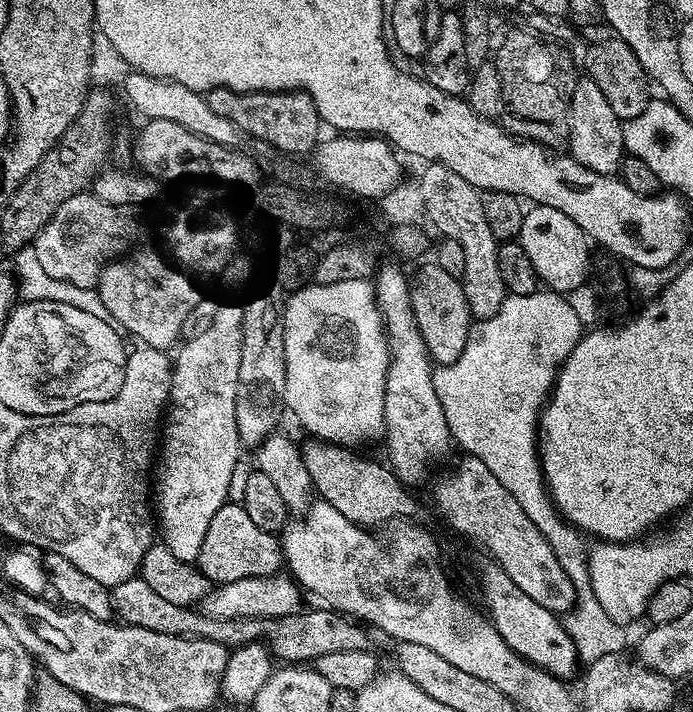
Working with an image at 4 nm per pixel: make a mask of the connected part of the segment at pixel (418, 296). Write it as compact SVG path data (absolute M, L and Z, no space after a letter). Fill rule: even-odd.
M434 262L422 265L413 275L409 289L411 308L419 333L428 350L429 359L438 366L453 364L465 349L474 317L466 302L463 283Z

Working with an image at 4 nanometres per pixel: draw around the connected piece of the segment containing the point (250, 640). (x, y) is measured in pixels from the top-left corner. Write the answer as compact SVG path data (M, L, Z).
M139 575L116 585L111 589L111 593L115 615L123 623L146 630L158 630L158 634L190 636L229 646L254 644L265 640L275 659L280 662L312 662L322 654L334 654L342 650L367 652L370 648L368 636L363 632L365 629L335 610L301 610L295 616L277 616L274 620L216 620L192 608L174 606L174 602L164 601L150 586L146 586L146 582L141 580Z

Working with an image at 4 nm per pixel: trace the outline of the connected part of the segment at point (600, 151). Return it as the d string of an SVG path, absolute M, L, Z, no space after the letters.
M587 76L577 79L571 96L571 113L568 115L568 152L576 161L595 173L615 175L620 169L626 149L623 121L617 118L598 84Z

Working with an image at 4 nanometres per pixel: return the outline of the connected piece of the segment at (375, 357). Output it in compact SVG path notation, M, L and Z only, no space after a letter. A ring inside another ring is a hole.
M368 280L336 282L333 285L320 285L315 282L287 297L284 306L285 350L286 350L286 388L284 402L287 411L296 415L296 420L304 428L312 428L313 437L329 444L356 446L363 440L379 441L384 435L384 391L388 373L388 333L384 319L380 317L380 307L376 304L375 287Z

